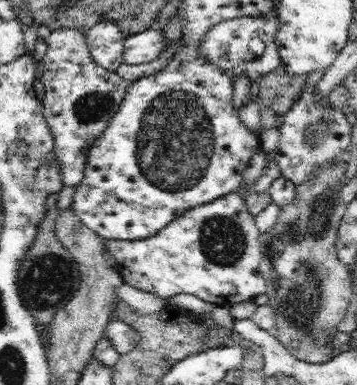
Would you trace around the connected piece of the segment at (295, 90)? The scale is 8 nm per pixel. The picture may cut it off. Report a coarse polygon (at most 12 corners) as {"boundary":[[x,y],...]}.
{"boundary":[[280,64],[259,82],[261,106],[288,112],[307,76]]}

